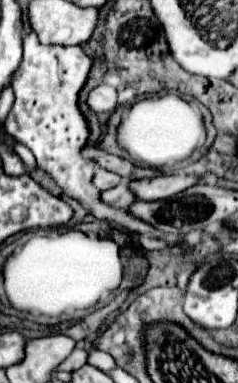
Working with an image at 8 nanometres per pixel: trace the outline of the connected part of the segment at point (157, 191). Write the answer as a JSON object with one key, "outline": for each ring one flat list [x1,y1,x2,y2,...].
{"outline":[[164,174,158,178,132,180,130,190,140,200,164,200,190,188,196,180,198,180,196,174]]}

